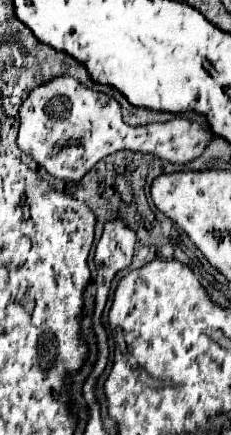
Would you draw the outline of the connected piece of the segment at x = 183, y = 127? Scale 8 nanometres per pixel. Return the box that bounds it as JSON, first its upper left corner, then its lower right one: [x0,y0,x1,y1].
[18,75,214,181]

